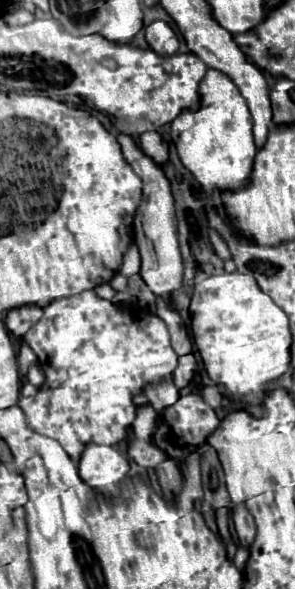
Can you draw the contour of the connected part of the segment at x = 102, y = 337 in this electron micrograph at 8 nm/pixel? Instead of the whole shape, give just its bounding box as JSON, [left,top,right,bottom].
[18,291,178,463]

